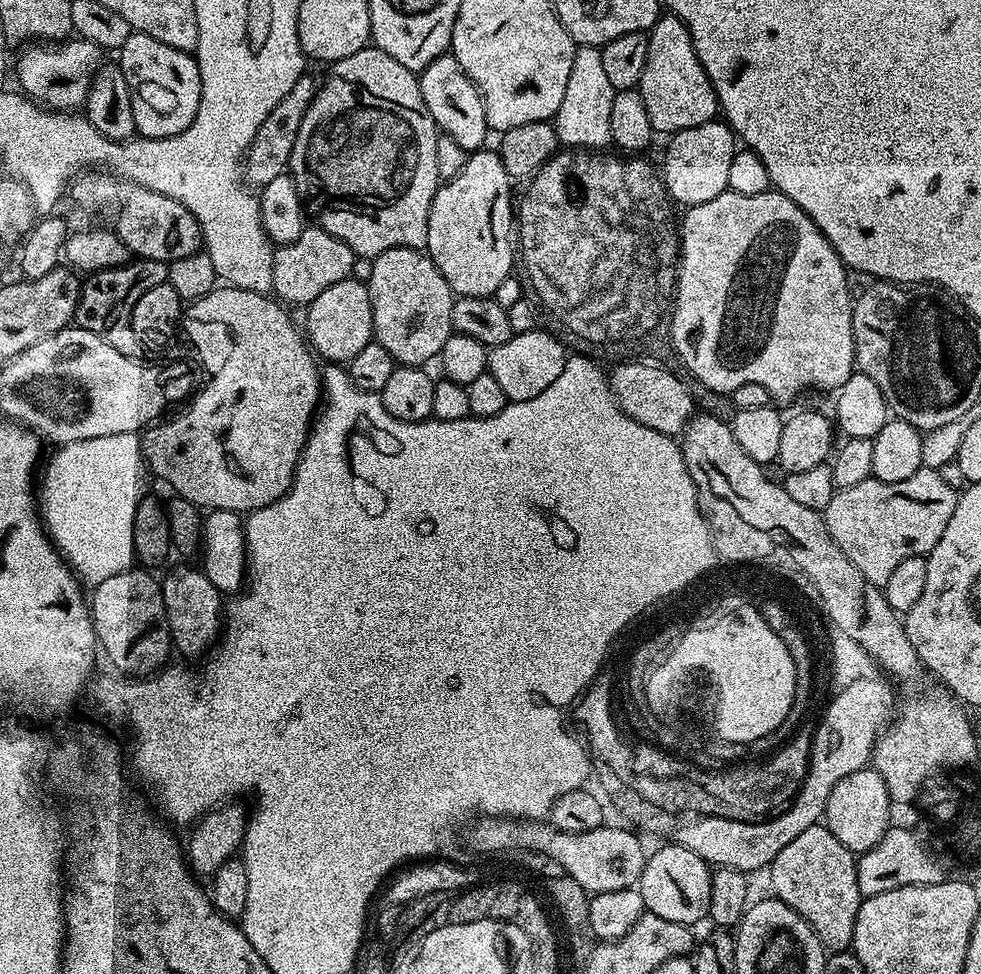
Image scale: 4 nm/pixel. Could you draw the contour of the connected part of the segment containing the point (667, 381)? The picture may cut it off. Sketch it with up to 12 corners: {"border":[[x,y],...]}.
{"border":[[615,365],[616,405],[634,422],[676,438],[694,396],[667,367]]}

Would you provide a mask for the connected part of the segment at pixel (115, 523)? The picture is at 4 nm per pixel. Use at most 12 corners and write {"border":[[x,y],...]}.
{"border":[[141,437],[49,458],[38,511],[81,585],[133,567]]}

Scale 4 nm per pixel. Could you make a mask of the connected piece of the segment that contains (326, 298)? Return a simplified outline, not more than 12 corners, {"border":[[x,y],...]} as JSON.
{"border":[[334,282],[306,305],[307,343],[347,365],[374,340],[368,286]]}

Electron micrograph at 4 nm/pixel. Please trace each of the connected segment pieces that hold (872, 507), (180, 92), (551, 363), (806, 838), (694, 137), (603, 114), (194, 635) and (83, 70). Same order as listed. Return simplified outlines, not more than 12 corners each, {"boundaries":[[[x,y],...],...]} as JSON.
{"boundaries":[[[935,468],[869,478],[823,510],[830,538],[878,589],[927,557],[957,489]],[[141,32],[118,49],[137,133],[170,138],[200,101],[195,55]],[[518,332],[488,349],[511,402],[538,398],[566,351],[548,332]],[[823,823],[770,865],[775,899],[852,947],[857,857]],[[719,119],[671,133],[662,179],[677,205],[728,191],[738,137]],[[596,46],[577,47],[557,141],[600,150],[617,90]],[[176,568],[160,593],[173,649],[196,656],[222,632],[222,593]],[[69,38],[20,60],[23,95],[57,112],[88,100],[101,48]]]}

